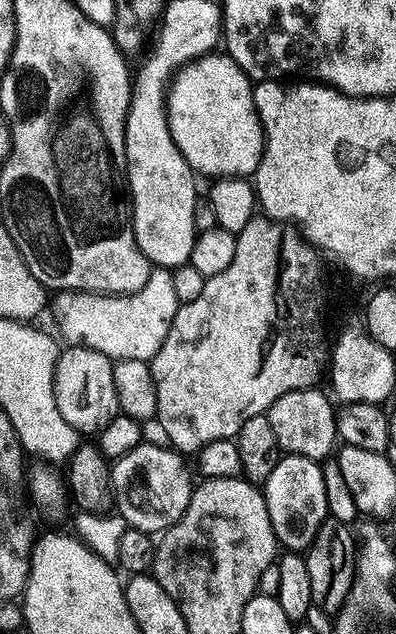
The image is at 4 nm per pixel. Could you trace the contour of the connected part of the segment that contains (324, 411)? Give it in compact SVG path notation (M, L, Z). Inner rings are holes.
M317 387L296 389L279 399L275 399L273 406L267 410L271 431L275 433L277 448L282 454L306 457L321 463L334 452L339 441L337 413L330 394L328 392L325 392L326 394L320 393L319 390L320 388Z

